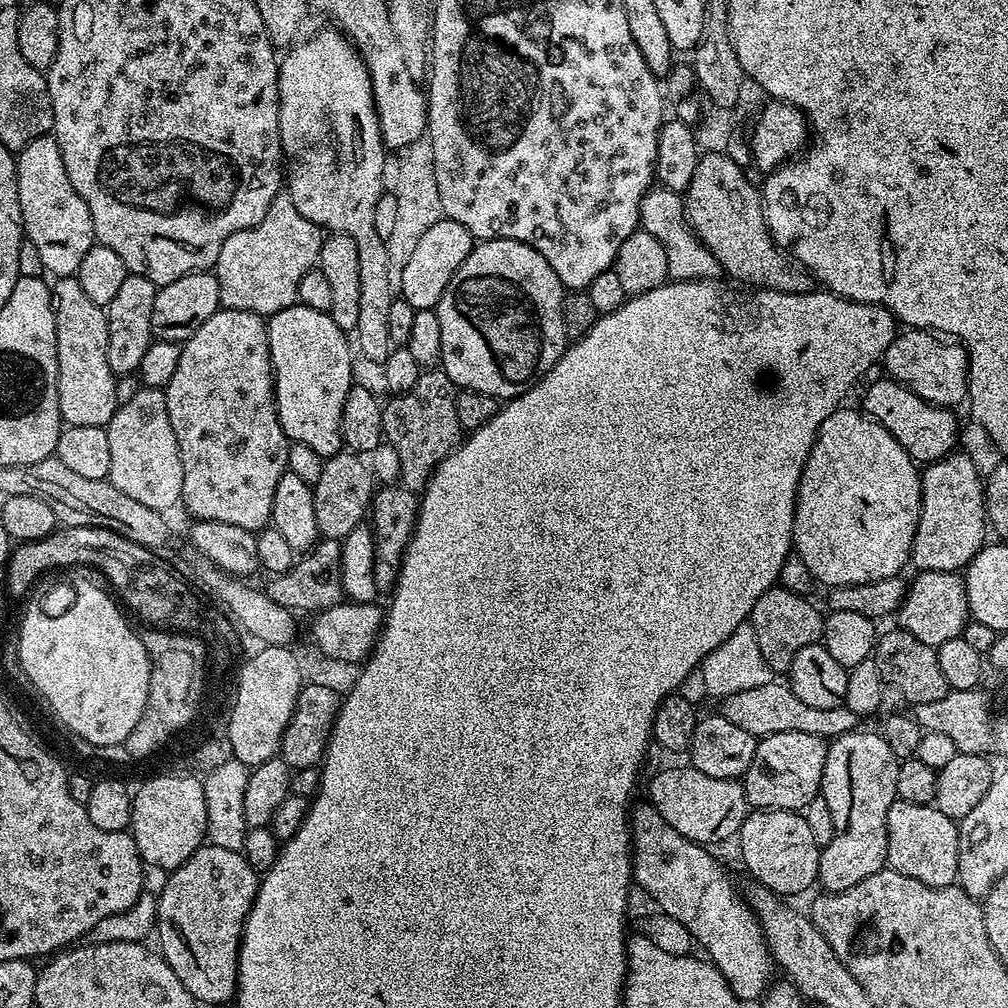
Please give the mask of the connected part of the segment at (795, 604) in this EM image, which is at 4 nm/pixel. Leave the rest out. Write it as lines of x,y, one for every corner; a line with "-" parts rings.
773,586
754,602
750,623
762,649
762,658
773,674
788,674
791,663
803,647
819,644
824,638
824,616
808,601
807,595

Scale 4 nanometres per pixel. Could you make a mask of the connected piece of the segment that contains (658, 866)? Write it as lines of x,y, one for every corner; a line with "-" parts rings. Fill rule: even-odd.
643,802
631,809
630,827
632,829
632,879
635,887
641,888
661,913
682,922
692,935
697,945
704,947
707,959
715,964
726,978
732,993
742,1002
759,1001
763,997
770,981
773,979
774,961
768,951
768,941
764,939
764,930
756,913
752,911
749,901
736,893
728,872
711,856
709,849
694,843
690,838
678,834
662,814
650,802

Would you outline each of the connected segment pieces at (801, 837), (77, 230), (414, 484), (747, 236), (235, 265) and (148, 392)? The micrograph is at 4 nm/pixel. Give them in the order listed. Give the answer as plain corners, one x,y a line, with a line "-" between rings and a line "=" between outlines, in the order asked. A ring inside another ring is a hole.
781,808
749,811
738,833
740,856
752,871
757,885
769,888
781,898
796,896
817,883
820,874
820,848
810,834
799,811
787,812
=
39,136
20,149
16,177
22,232
42,257
45,273
52,278
75,276
82,258
86,258
86,250
97,243
97,238
86,202
82,202
78,190
70,186
70,178
66,178
66,166
55,136
=
429,368
421,371
418,382
410,391
396,394
391,397
392,401
384,404
384,435
386,443
398,452
401,463
399,483
403,487
417,494
423,493
428,486
428,479
447,456
456,451
462,439
462,429
458,422
454,402
456,401
457,386
454,381
444,373
443,368
=
705,152
700,157
698,166
694,170
694,178
690,180
688,191
683,193
684,198
684,211
688,214
688,223
691,224
693,232
696,233
698,239
704,243
710,250
710,254
714,254
720,260
720,267
725,273
729,272
736,280
741,280
741,285
751,286
753,289
758,288
773,288
779,292
806,292
810,288
810,277
803,268
797,266
795,263
790,262
789,257
779,248
774,241
772,235
768,233
768,223
764,220
764,202
762,199
762,192
759,187
756,188
750,181
744,177
746,174
745,169
734,163
734,161
725,155
724,152
=
280,191
258,226
238,230
222,242
214,265
221,308
246,310
267,318
297,303
298,282
319,265
325,239
321,228
310,218
302,218
291,194
=
140,387
130,402
117,407
106,427
110,438
108,481
118,486
122,494
161,514
175,504
177,507
182,494
182,458
178,438
174,438
174,426
170,426
164,389

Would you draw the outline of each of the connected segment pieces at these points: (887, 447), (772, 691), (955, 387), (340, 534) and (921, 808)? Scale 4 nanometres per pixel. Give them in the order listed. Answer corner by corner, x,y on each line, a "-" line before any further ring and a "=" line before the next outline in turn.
848,407
837,408
834,414
830,414
830,418
826,418
826,422
822,422
814,446
806,458
806,466
802,470
802,478
796,491
792,546
795,555
800,556
802,562
806,562
806,570
810,570
813,581
817,585
825,584
825,589
828,590
838,586
858,586
866,582
882,582
882,578
901,575
905,571
903,568
907,569
912,559
912,543
914,534
918,530
918,518
922,510
922,490
920,489
922,472
917,461
913,460
910,454
906,454
906,450
902,450
902,446
898,446
898,438
894,438
894,434
890,434
890,430
886,430
863,411
855,412
854,409
=
773,682
754,686
754,690
742,690
742,694
730,694
719,701
719,715
726,718
726,722
734,722
746,734
763,738
770,734
814,734
825,738
844,736
847,732
857,731
858,717
854,710
845,708
843,704
833,709
819,709
802,702
794,690
787,683
=
908,328
890,342
882,357
882,368
888,371
885,373
891,379
918,394
918,398
940,408
951,409
956,406
952,404
965,403
968,394
968,353
959,342
945,342
939,335
925,329
=
341,450
334,456
329,456
322,466
322,475
318,477
318,482
312,485
314,494
314,519
318,521
318,530
321,537
330,540
343,541
354,526
365,523
372,506
372,493
374,491
374,477
369,465
357,453
351,450
=
897,798
888,811
886,826
888,827
887,867
894,869
898,874
906,874
906,878
926,882
926,886
941,888
957,883
958,838
960,837
957,821
951,820
946,814
939,812
932,804
915,804
909,800

